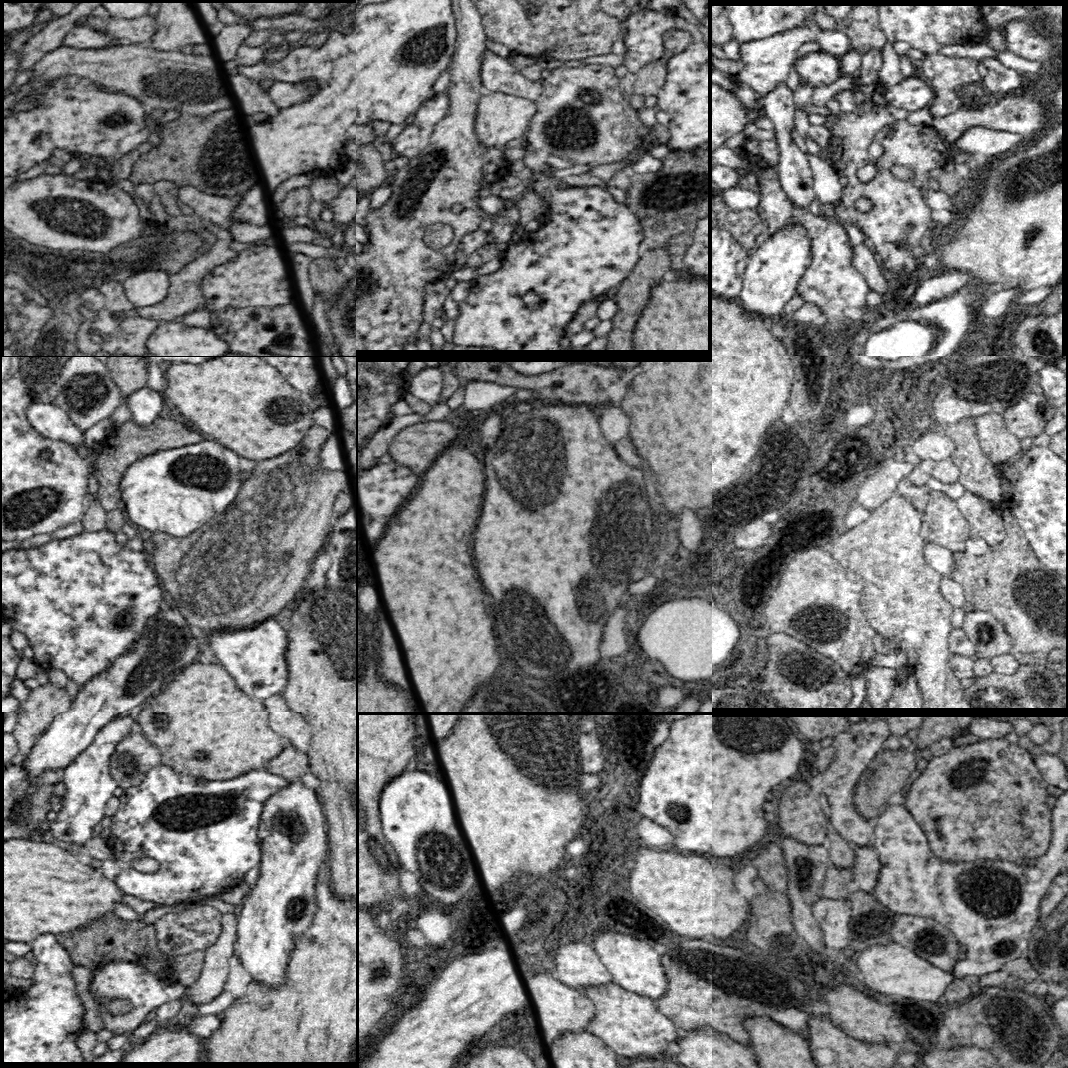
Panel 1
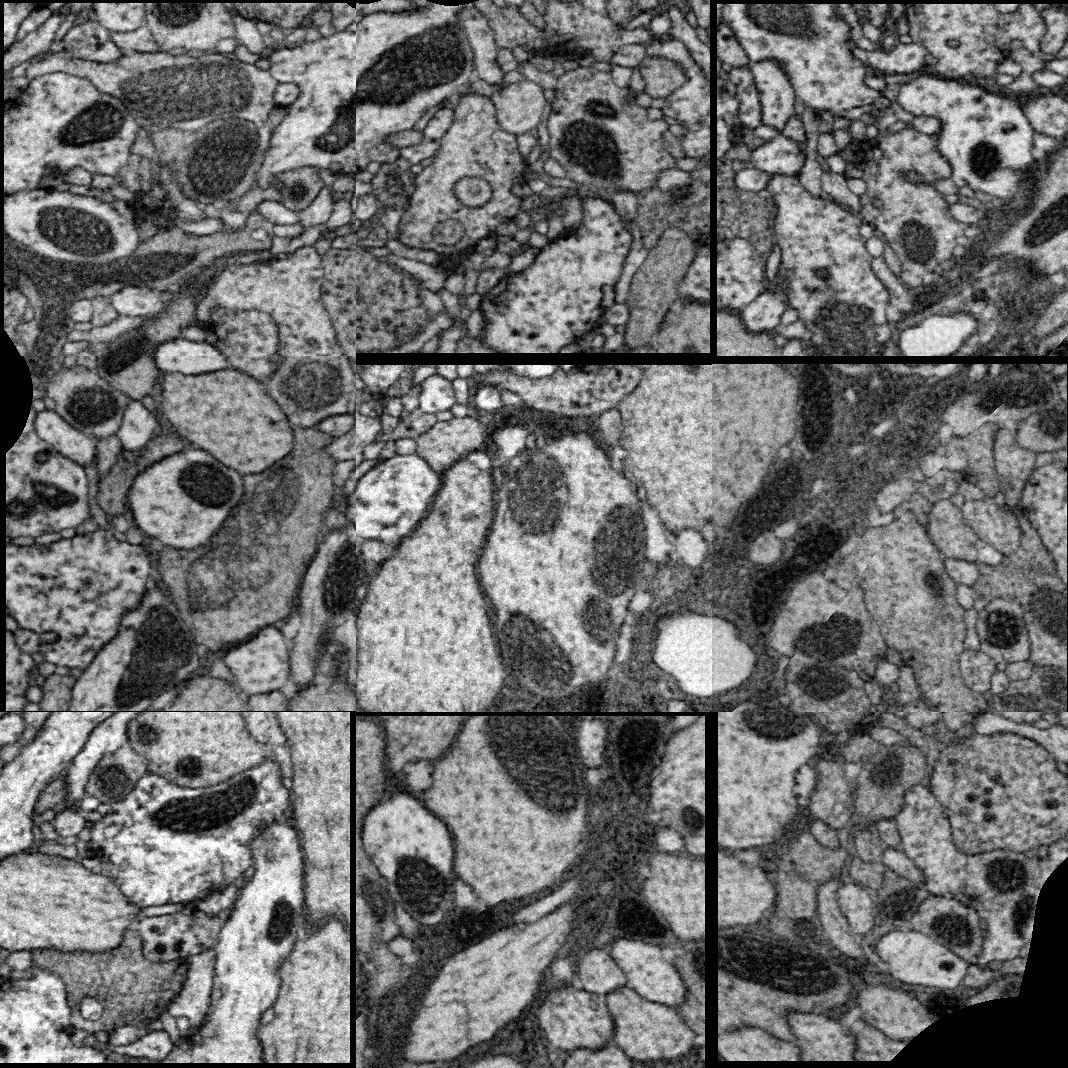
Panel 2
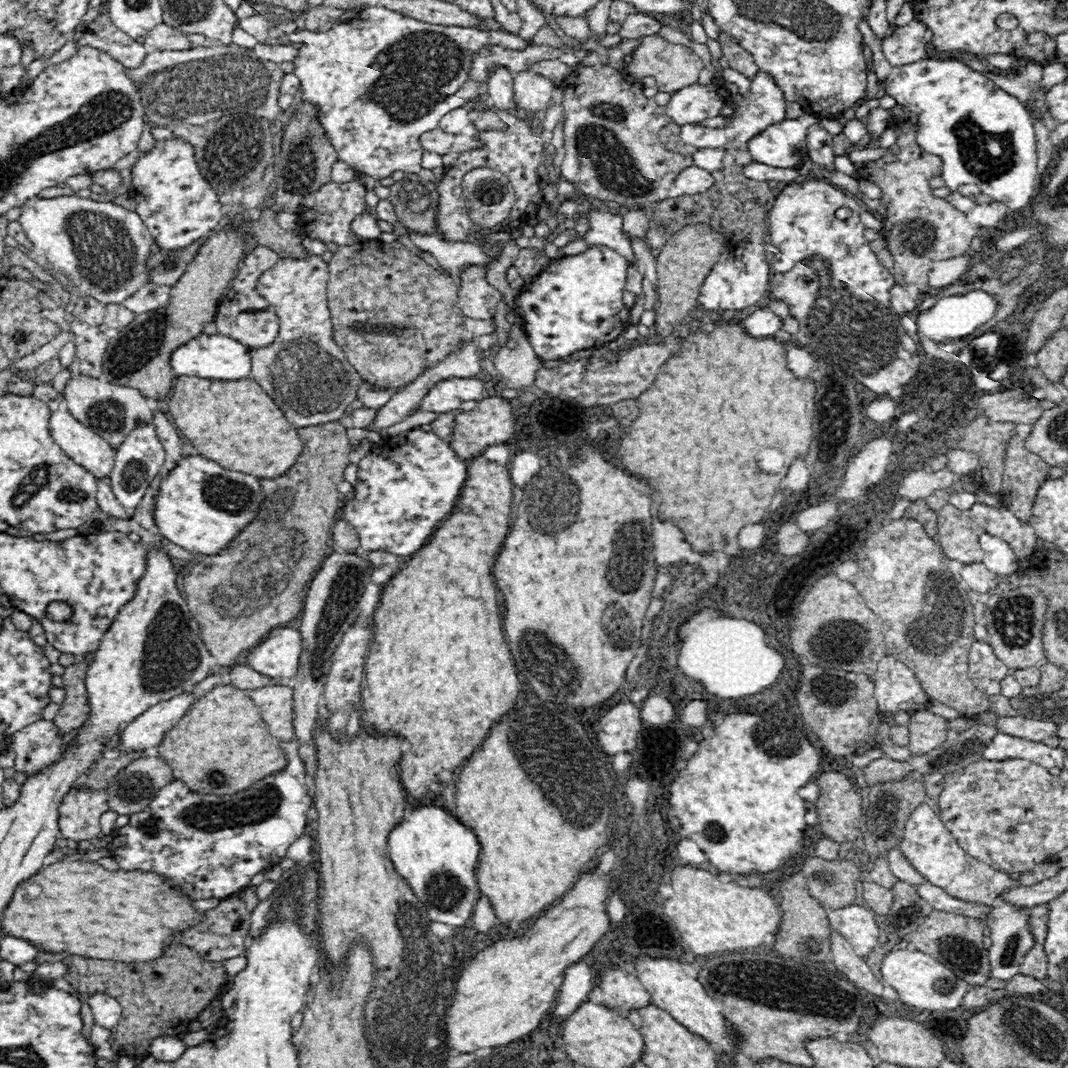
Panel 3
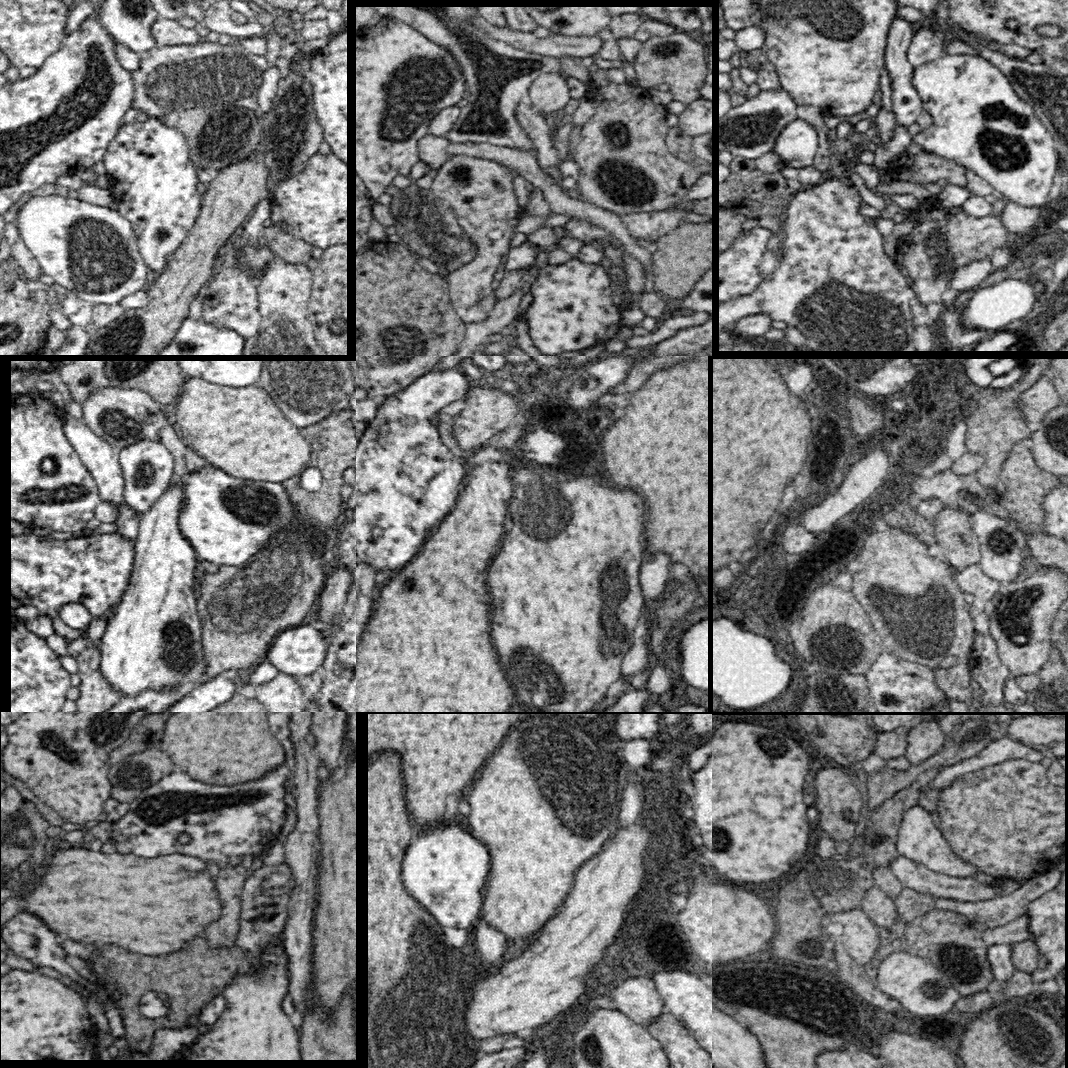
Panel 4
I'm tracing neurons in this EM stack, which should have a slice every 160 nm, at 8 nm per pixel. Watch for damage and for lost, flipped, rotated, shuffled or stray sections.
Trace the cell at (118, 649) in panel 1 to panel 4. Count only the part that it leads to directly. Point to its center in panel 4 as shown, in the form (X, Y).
(93, 571)

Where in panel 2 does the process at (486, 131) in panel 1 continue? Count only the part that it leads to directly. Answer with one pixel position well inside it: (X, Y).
(519, 108)

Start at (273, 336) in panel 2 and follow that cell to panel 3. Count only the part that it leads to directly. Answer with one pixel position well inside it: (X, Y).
(242, 313)

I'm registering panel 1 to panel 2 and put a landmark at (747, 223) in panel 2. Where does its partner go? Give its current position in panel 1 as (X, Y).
(738, 222)

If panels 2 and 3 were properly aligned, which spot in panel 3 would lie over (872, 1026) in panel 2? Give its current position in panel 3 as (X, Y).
(869, 1041)

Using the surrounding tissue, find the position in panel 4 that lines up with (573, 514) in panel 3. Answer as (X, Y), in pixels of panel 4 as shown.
(561, 511)

